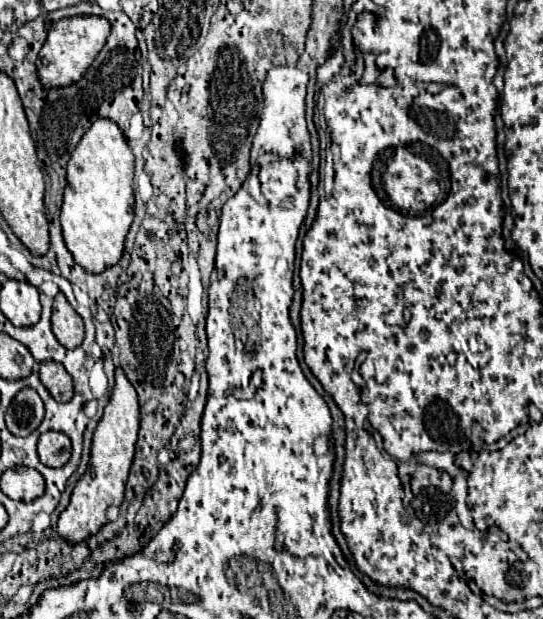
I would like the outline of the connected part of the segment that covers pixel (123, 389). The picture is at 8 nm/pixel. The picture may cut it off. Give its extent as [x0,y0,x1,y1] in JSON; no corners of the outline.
[58,368,140,544]

